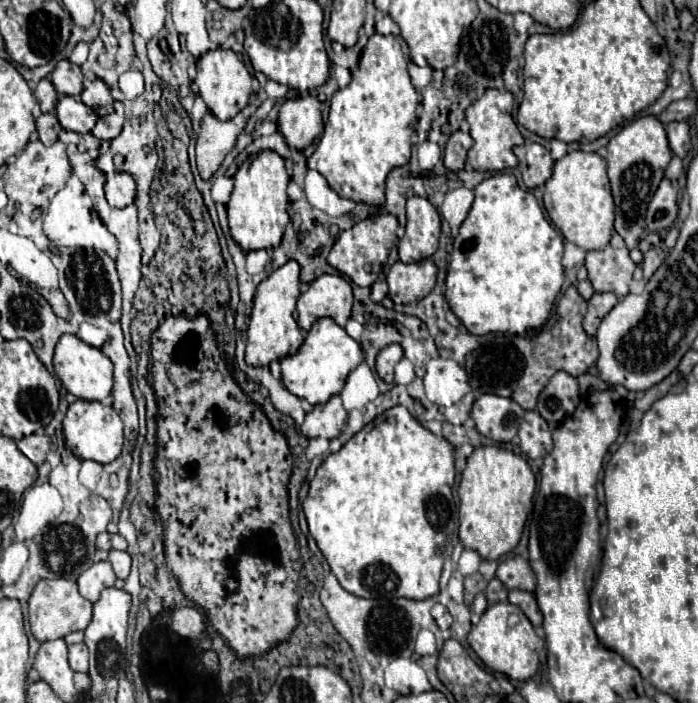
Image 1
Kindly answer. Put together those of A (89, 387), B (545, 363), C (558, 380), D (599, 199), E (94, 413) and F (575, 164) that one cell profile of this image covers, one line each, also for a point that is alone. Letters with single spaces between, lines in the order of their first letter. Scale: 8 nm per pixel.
A
B
C
D F
E

